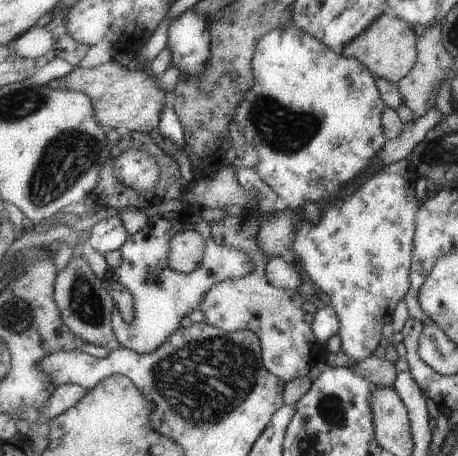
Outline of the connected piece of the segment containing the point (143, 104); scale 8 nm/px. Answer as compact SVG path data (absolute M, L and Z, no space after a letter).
M111 59L88 69L75 66L65 76L50 80L45 85L52 89L85 93L92 100L95 120L108 129L149 133L158 126L158 118L164 106L164 92L157 86L156 81L154 76L143 70L128 70Z

